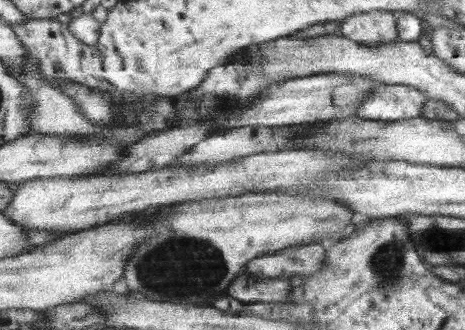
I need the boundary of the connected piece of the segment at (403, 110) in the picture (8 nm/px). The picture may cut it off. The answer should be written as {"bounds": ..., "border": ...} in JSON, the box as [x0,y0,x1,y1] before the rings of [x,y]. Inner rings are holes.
{"bounds":[358,84,428,121],"border":[[[380,84],[360,106],[358,116],[374,121],[397,121],[422,116],[428,94],[413,86]]]}

